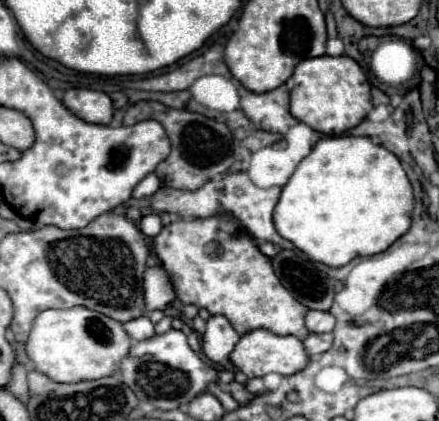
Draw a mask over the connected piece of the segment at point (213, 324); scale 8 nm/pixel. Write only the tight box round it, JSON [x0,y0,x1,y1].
[202,316,240,370]

